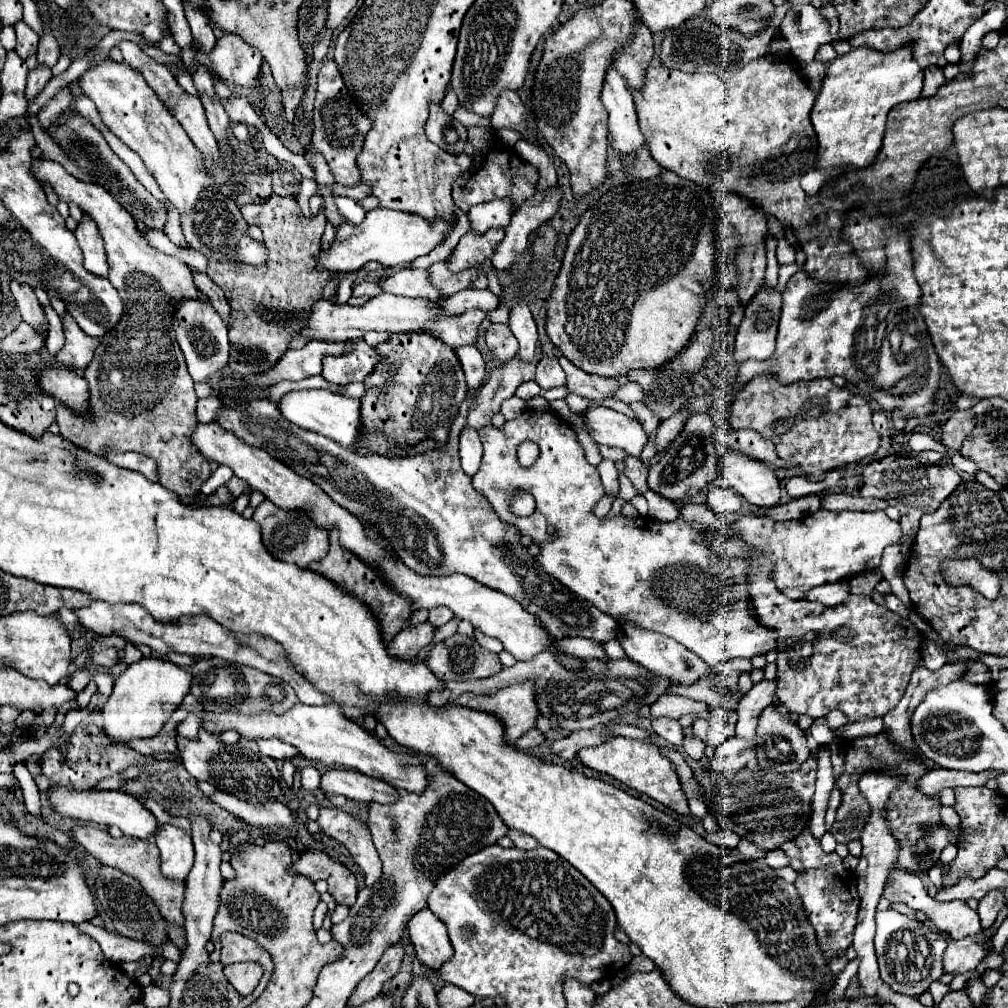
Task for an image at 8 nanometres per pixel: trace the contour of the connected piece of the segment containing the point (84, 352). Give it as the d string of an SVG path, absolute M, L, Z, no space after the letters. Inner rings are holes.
M67 315L63 319L63 329L65 329L65 345L57 353L57 361L63 367L83 371L91 363L93 351L97 349L99 339L81 331L79 325L75 323L75 319L71 319L71 315Z

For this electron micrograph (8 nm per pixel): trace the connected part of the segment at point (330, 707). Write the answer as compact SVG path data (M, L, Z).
M297 703L283 715L275 715L271 711L259 711L259 713L245 715L245 713L231 713L231 711L215 713L215 711L203 709L201 715L189 713L187 719L183 719L177 725L177 735L195 739L195 735L199 735L199 729L211 731L215 735L221 735L221 733L233 729L243 739L281 739L283 743L297 747L299 753L305 755L307 759L323 761L323 765L327 765L327 767L353 769L363 775L383 779L383 781L391 783L393 787L407 789L411 793L421 793L425 789L425 785L429 783L423 763L419 759L415 759L411 755L389 751L375 735L367 733L361 725L347 719L341 713L341 707L337 703L325 703L325 705Z

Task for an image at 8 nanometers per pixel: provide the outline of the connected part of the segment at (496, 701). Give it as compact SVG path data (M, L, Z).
M515 683L495 695L461 695L457 703L495 713L503 719L509 743L515 743L521 735L531 731L539 719L539 707L535 707L535 683Z

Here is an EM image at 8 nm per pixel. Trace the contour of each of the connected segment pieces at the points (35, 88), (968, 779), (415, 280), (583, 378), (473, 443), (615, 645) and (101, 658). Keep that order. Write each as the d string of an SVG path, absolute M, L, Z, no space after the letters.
M37 65L35 69L29 71L27 75L27 99L35 99L35 95L47 85L47 81L51 79L51 67L43 67L43 65Z
M933 767L927 773L919 777L917 789L923 791L927 797L935 797L943 787L969 787L969 785L985 785L995 773L991 771L981 771L981 773L971 773L971 771L951 771L951 769L941 769Z
M399 269L381 283L381 289L403 297L425 297L437 299L439 291L429 283L427 271L421 269Z
M559 355L557 359L559 359L559 365L563 367L563 371L567 375L565 385L575 395L589 397L589 399L603 399L603 397L609 397L609 393L615 391L621 385L619 379L609 379L609 377L591 375L591 373L581 371L569 359L565 359L563 355Z
M473 429L463 431L461 439L459 439L459 457L461 457L461 467L467 475L475 475L481 463L481 441L479 441L479 433L475 433Z
M617 639L607 641L603 647L605 647L605 653L607 653L611 659L623 659L623 657L627 657L625 651L623 651L623 647L621 647L621 643L619 643Z
M97 637L93 639L90 645L90 659L92 663L112 668L118 661L119 649L125 647L123 637Z

